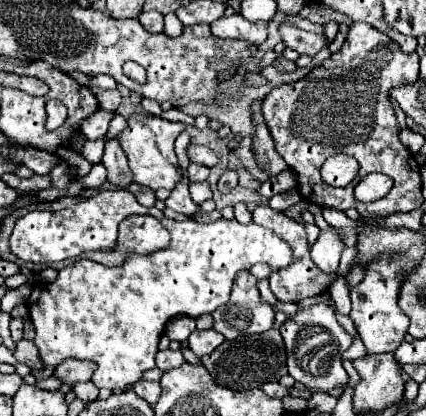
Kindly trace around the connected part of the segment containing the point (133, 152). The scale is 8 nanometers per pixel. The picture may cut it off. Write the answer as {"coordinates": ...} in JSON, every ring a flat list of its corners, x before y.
{"coordinates":[[134,114,128,120,128,128,120,134,120,142,122,142,122,150,128,156,136,184,148,186,152,190,176,188,176,184,182,180,182,168,174,152,174,140,182,130,184,130,182,122,168,122,164,118,148,116,148,114]]}

